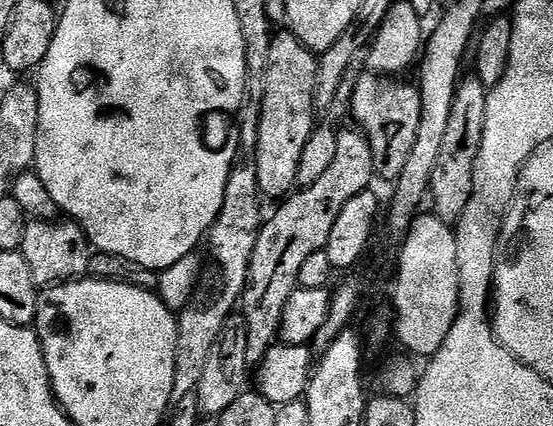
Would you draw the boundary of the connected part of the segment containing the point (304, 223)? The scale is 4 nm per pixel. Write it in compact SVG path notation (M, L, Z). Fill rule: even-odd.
M339 131L332 166L315 184L285 197L279 203L282 205L275 210L274 217L271 220L269 217L258 233L256 250L250 259L250 276L240 301L240 315L246 322L248 362L251 366L261 364L268 350L279 339L284 306L288 306L288 298L298 287L300 266L304 266L309 256L325 249L328 234L332 234L332 226L336 226L336 218L340 218L340 210L344 210L344 206L348 206L356 194L367 191L371 187L370 179L375 179L370 144L361 131L353 131Z

